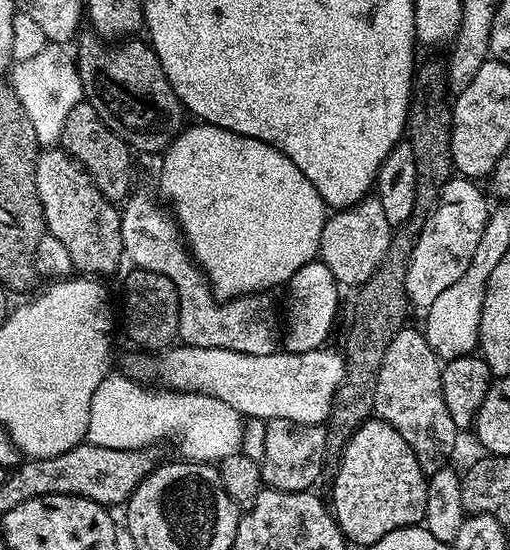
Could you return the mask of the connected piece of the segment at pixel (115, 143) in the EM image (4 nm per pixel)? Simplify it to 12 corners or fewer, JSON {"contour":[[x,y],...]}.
{"contour":[[89,100],[58,145],[119,204],[132,193],[130,145]]}

